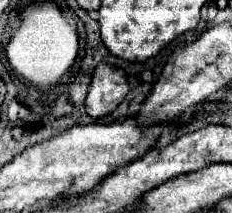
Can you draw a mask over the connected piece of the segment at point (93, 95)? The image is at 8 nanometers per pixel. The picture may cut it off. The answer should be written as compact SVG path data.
M101 61L95 67L95 73L85 97L87 115L93 119L101 119L113 113L127 93L129 93L129 85L127 85L125 71L119 67L113 67L111 63Z

